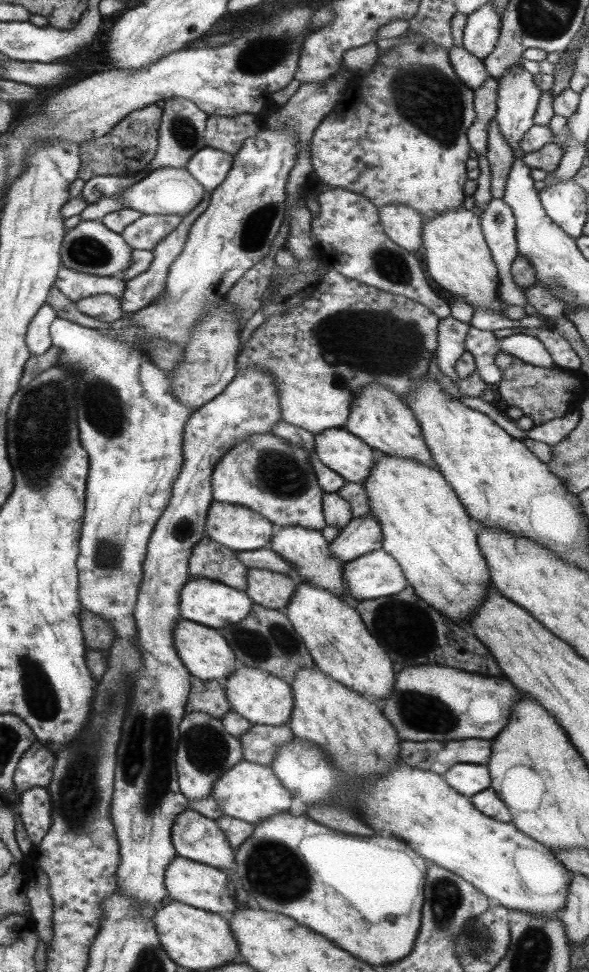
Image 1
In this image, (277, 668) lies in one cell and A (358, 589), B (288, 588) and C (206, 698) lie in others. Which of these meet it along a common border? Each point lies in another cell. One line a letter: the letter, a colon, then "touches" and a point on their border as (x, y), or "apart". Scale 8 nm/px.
A: apart
B: touches (267, 607)
C: apart

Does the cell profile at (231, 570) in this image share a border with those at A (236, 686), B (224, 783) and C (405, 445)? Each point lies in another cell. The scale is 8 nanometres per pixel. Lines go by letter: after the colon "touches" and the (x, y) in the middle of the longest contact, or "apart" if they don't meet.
A: apart
B: apart
C: apart

